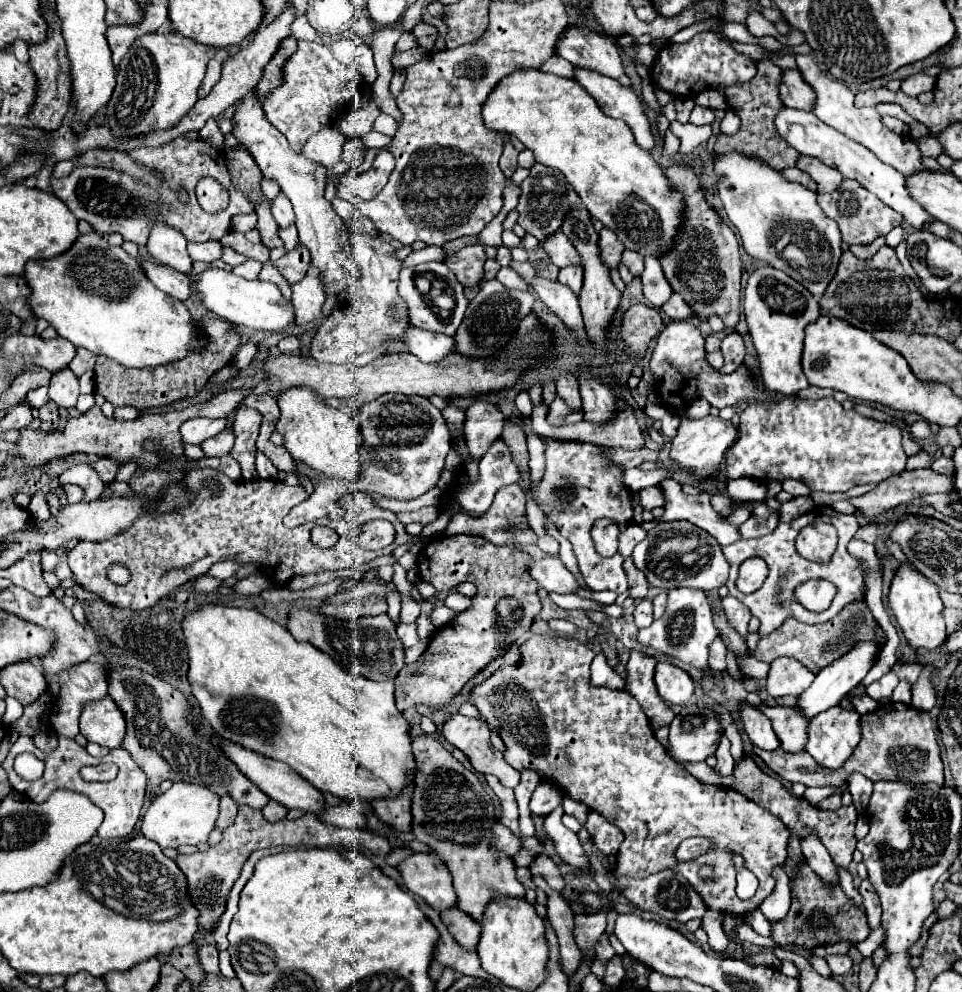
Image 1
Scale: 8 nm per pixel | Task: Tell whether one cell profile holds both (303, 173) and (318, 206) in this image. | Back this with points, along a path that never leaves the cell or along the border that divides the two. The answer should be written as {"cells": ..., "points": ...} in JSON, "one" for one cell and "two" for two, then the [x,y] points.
{"cells":"one","points":[[303,195]]}

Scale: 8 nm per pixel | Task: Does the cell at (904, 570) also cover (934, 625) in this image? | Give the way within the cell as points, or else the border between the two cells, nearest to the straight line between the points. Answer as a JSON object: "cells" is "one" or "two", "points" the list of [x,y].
{"cells":"one","points":[[930,625]]}

